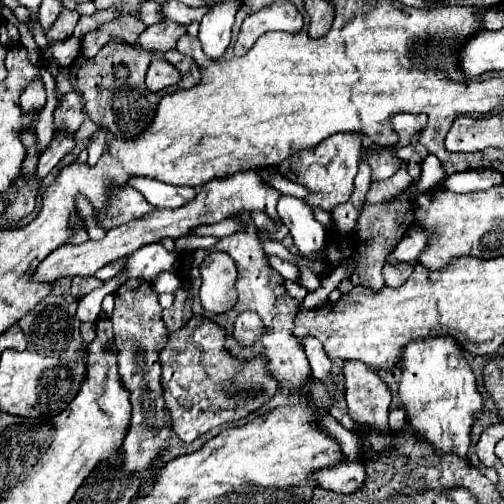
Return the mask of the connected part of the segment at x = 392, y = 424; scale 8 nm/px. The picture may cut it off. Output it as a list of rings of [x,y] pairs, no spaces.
[[[395,408],[389,412],[389,428],[391,432],[403,432],[403,426],[405,426],[405,410],[401,408]]]

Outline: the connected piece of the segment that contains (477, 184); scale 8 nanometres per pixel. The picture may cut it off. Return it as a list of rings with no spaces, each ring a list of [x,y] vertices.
[[[487,168],[487,170],[467,170],[467,172],[447,174],[441,186],[453,192],[469,192],[469,190],[487,190],[501,182],[503,182],[503,174]]]

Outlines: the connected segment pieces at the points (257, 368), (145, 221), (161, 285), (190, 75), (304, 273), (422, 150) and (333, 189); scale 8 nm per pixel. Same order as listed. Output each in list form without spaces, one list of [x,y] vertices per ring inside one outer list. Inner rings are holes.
[[[193,316],[187,326],[169,336],[159,360],[163,366],[165,406],[171,412],[173,434],[183,442],[193,442],[209,430],[209,420],[215,416],[221,422],[247,418],[259,410],[277,392],[277,380],[265,370],[265,360],[239,360],[225,350],[227,330],[205,318]]]
[[[261,170],[237,172],[237,176],[225,176],[225,180],[209,180],[209,184],[203,184],[201,188],[197,188],[197,196],[189,204],[185,204],[177,210],[153,210],[151,214],[147,214],[139,220],[111,228],[103,240],[97,240],[97,242],[87,240],[85,244],[65,244],[61,248],[57,248],[39,264],[35,278],[39,278],[39,282],[57,282],[63,276],[93,276],[105,264],[115,262],[117,258],[125,258],[145,244],[157,242],[159,238],[165,238],[165,236],[181,238],[181,236],[189,234],[189,230],[195,226],[215,224],[215,222],[219,222],[227,216],[235,216],[243,210],[245,212],[261,210],[261,212],[269,214],[273,220],[279,220],[279,216],[275,212],[279,196],[281,196],[281,192],[263,180]]]
[[[163,272],[161,276],[155,276],[151,284],[157,292],[175,292],[179,286],[179,278],[175,272]]]
[[[173,48],[173,50],[165,52],[165,58],[171,60],[183,74],[179,88],[193,88],[201,80],[201,68],[197,68],[197,64],[193,64],[193,60],[189,60],[189,56],[185,56]]]
[[[299,268],[299,272],[301,272],[301,286],[305,286],[309,292],[313,292],[313,290],[317,290],[321,286],[321,280],[313,270]]]
[[[420,143],[410,144],[397,150],[397,156],[399,156],[399,158],[406,162],[416,163],[422,162],[428,153],[428,150]]]
[[[357,132],[329,136],[311,150],[293,152],[289,158],[285,158],[279,164],[279,172],[291,182],[309,188],[311,194],[307,196],[307,200],[311,206],[321,206],[323,210],[329,212],[333,206],[347,202],[353,192],[353,178],[357,176],[361,154],[363,154],[363,138],[365,136],[357,136]]]

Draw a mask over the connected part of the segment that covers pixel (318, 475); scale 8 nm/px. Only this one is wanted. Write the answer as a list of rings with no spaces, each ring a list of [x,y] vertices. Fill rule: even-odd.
[[[345,462],[315,472],[315,480],[321,488],[339,494],[353,494],[365,482],[365,466],[361,462]]]

